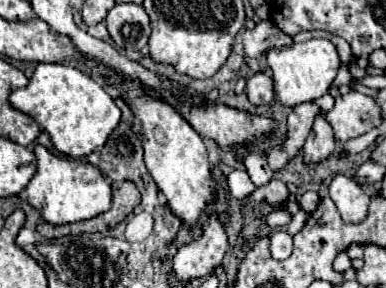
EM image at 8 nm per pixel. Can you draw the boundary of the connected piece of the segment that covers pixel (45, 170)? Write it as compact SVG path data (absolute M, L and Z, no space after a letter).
M35 145L33 153L37 155L37 173L29 181L25 191L27 191L27 201L41 211L47 223L63 225L63 223L85 221L111 209L111 199L113 199L111 185L99 171L99 167L87 161L53 155L43 145Z

